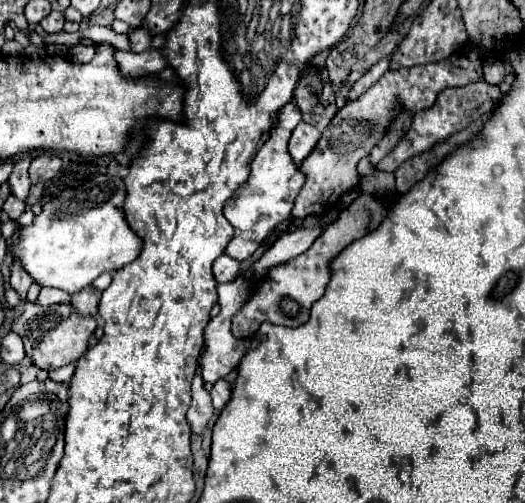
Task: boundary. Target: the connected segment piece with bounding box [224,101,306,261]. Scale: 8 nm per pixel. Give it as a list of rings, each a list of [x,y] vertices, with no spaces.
[[[292,101],[288,105],[284,105],[280,109],[280,113],[276,113],[270,135],[252,161],[252,171],[250,171],[246,185],[236,189],[232,199],[226,201],[226,205],[224,205],[224,215],[230,221],[230,225],[234,227],[234,237],[228,243],[226,253],[230,257],[236,257],[238,261],[248,261],[256,253],[256,249],[268,239],[268,235],[276,229],[276,225],[280,225],[292,217],[294,201],[306,181],[306,177],[300,173],[298,165],[292,161],[292,157],[288,153],[290,133],[300,121],[302,121],[302,113],[300,113],[298,105]]]

